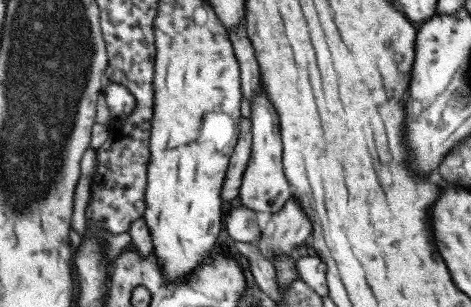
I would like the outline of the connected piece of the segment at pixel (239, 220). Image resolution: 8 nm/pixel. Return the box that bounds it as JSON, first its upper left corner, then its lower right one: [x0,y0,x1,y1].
[224,204,260,243]

